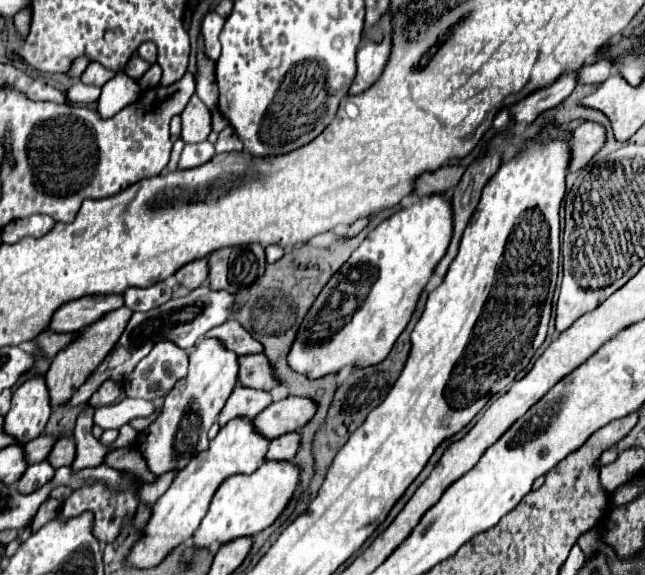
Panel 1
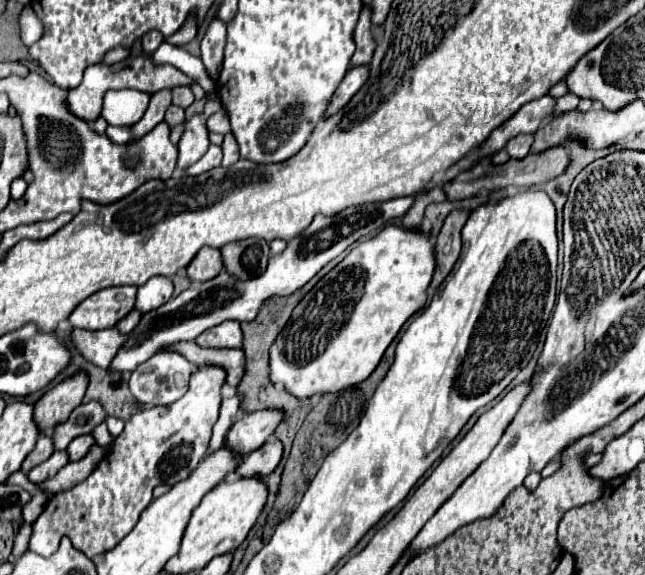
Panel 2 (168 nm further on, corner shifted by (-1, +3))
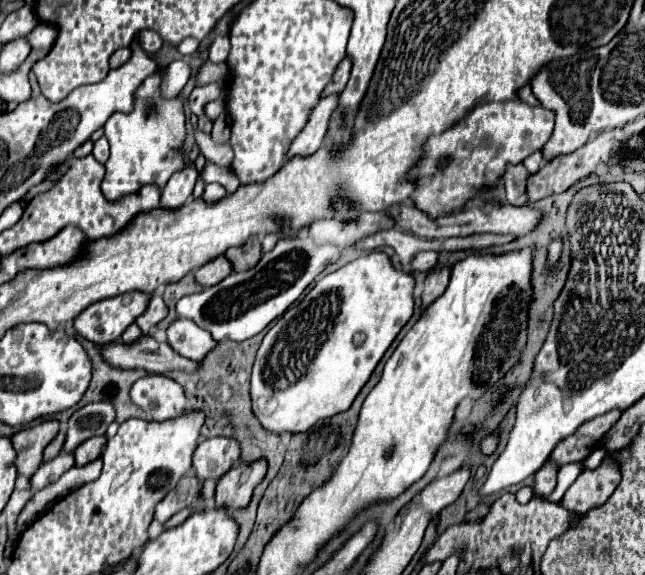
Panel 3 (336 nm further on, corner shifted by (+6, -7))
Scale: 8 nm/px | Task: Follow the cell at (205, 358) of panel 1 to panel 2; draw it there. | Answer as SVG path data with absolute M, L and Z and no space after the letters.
M198 370L192 374L190 388L180 400L170 406L144 408L132 414L94 472L74 488L58 492L46 502L44 512L32 524L28 550L48 558L58 550L64 536L88 558L114 548L152 502L152 490L158 484L178 484L182 478L188 478L204 458L212 424L218 418L224 380L226 374L222 374L222 370Z

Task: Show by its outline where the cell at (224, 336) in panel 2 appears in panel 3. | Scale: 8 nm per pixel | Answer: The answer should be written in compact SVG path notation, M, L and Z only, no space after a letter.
M177 320L167 328L167 342L175 352L189 360L201 362L211 348L215 348L215 340L209 332L195 326L191 320Z

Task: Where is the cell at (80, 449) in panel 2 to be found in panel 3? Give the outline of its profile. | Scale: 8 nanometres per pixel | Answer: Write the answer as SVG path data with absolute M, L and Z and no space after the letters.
M105 436L99 438L89 438L83 444L79 444L79 448L75 450L75 466L85 466L87 462L95 460L105 446Z

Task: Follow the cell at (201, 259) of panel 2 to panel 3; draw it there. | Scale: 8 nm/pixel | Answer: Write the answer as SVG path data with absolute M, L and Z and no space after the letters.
M217 256L215 260L203 264L201 268L195 270L195 280L201 286L215 286L219 284L227 274L231 274L231 264L227 262L225 256Z

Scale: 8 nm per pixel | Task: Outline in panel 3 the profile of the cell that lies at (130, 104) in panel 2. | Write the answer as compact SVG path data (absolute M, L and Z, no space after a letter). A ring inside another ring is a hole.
M161 72L147 78L143 86L137 90L135 108L129 114L115 112L103 126L105 138L111 144L111 156L105 162L107 174L103 178L101 190L109 200L117 200L123 194L137 192L143 184L165 186L169 176L183 168L183 156L177 154L181 150L185 138L185 108L183 98L177 96L173 100L165 100L159 94ZM149 106L153 108L149 114Z

